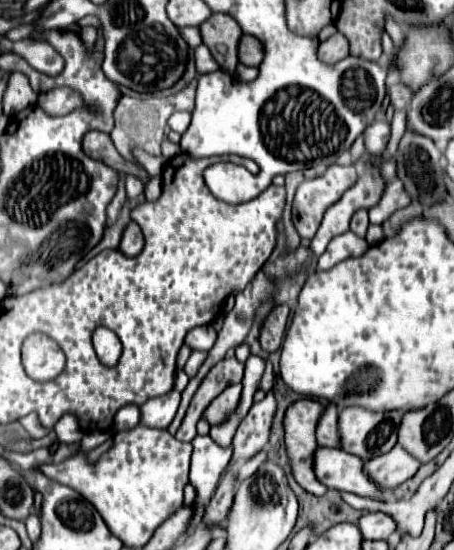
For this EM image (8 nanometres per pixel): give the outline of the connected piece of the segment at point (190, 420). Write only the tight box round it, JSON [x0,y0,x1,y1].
[175,357,245,441]

